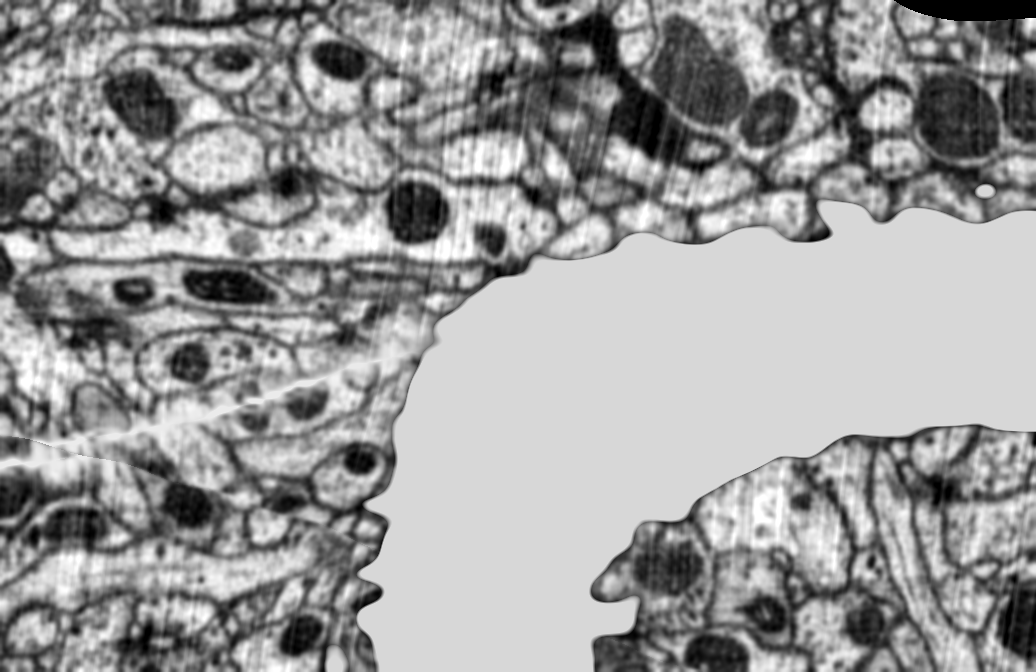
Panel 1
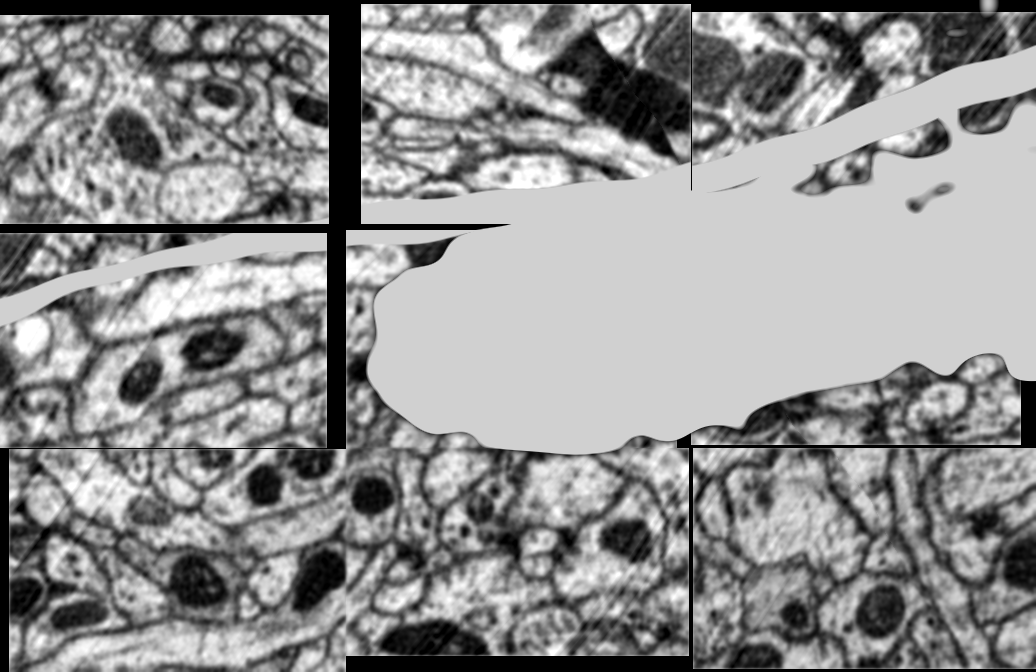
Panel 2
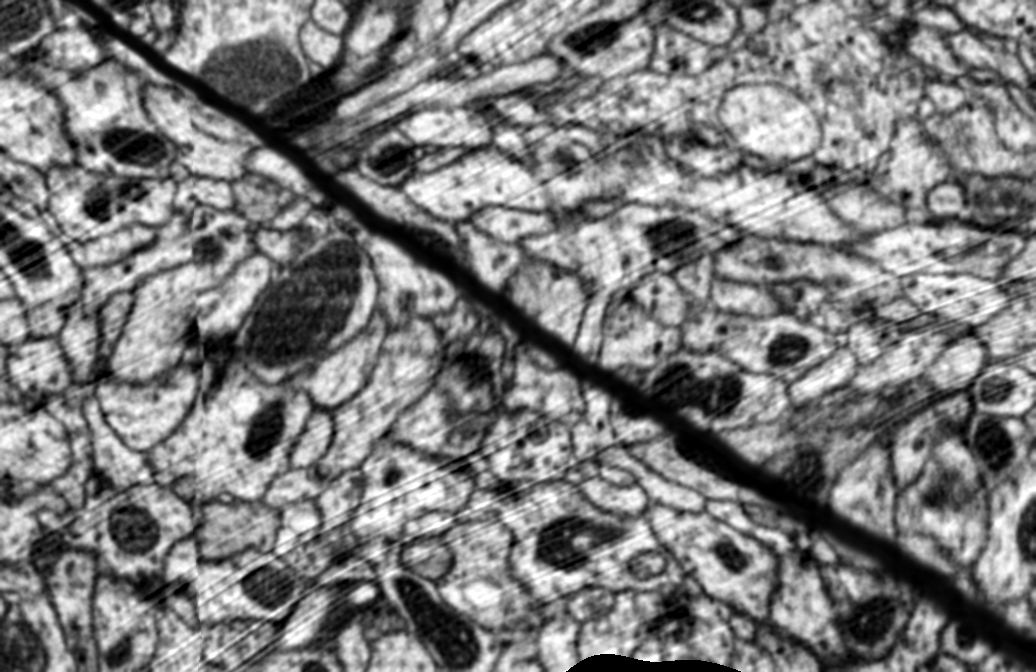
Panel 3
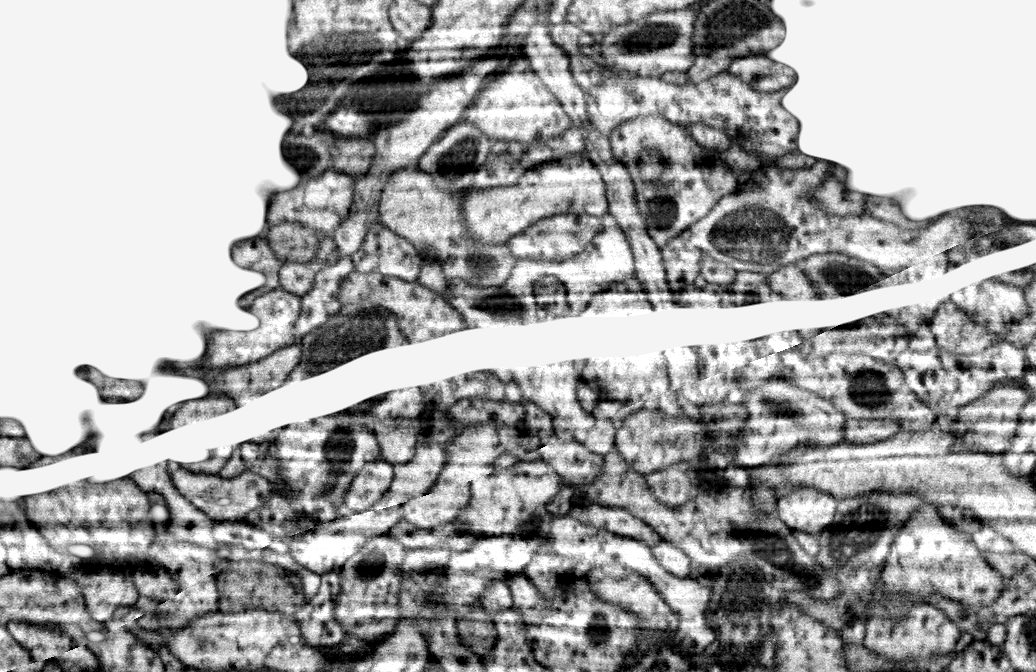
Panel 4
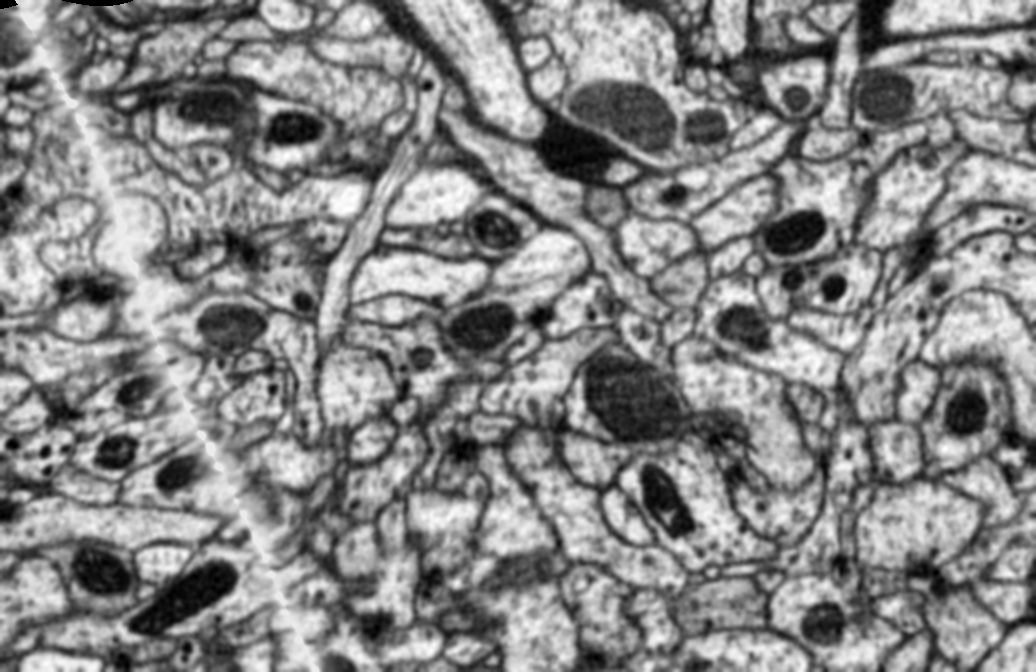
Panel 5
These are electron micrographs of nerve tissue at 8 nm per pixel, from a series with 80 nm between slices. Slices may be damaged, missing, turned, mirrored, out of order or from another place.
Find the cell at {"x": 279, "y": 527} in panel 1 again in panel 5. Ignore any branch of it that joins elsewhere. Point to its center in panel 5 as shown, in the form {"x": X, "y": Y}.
{"x": 158, "y": 564}

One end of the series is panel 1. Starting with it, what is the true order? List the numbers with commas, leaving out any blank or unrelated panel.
1, 2, 3, 5, 4

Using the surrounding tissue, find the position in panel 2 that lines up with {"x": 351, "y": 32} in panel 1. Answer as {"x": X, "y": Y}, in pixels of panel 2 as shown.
{"x": 306, "y": 82}

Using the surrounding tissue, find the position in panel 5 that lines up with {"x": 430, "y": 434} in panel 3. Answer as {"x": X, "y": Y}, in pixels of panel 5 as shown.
{"x": 489, "y": 529}

